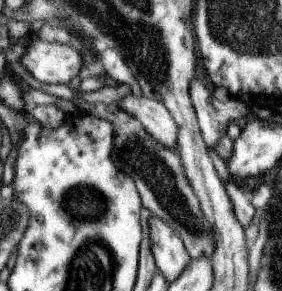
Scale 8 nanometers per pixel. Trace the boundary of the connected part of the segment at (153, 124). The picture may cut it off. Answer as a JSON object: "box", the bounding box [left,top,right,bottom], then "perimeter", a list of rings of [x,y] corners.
{"box":[117,93,178,153],"perimeter":[[[129,93],[120,101],[117,107],[121,108],[126,114],[136,117],[142,123],[142,127],[146,129],[146,132],[157,143],[177,153],[178,127],[161,102],[146,98],[143,95],[135,97]]]}

